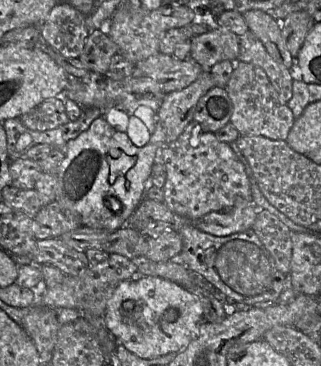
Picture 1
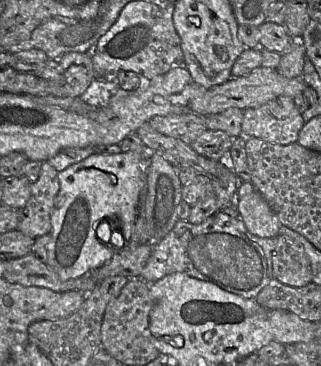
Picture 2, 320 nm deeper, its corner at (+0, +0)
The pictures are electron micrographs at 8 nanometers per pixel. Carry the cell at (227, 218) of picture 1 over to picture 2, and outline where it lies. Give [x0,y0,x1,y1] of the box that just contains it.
[236,183,282,238]

